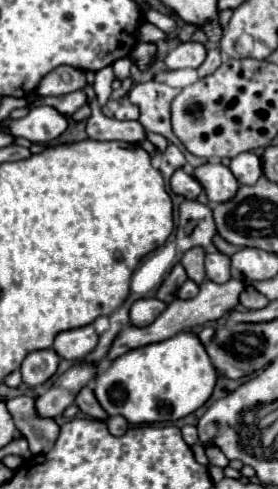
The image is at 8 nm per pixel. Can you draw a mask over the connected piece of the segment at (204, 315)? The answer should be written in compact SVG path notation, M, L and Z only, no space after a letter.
M231 278L229 282L225 284L215 284L211 280L205 280L201 286L199 286L199 294L195 298L189 298L189 300L179 300L175 298L149 326L133 326L129 324L125 330L121 330L117 334L117 338L113 340L111 348L109 348L109 354L107 358L109 360L115 360L119 356L123 356L125 352L133 350L133 348L141 348L141 346L147 346L147 344L153 344L153 342L161 342L161 340L167 340L171 336L175 336L177 332L183 332L183 330L191 330L195 326L201 326L205 322L211 322L211 320L219 320L223 318L231 308L235 308L239 304L239 292L243 290L243 282L239 278Z

